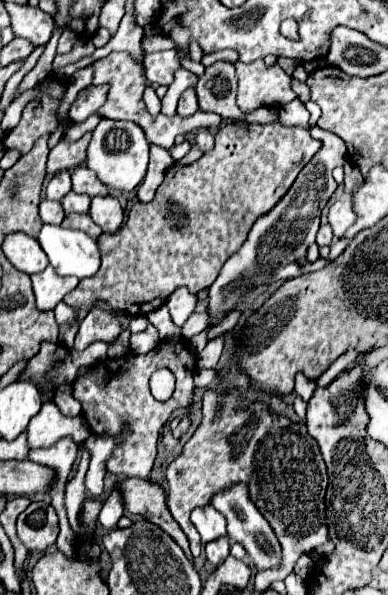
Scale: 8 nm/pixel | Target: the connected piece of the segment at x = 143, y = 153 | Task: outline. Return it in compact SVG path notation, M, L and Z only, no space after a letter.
M101 119L97 129L93 131L91 143L87 147L87 161L85 165L97 173L97 177L113 189L119 191L133 191L147 173L147 161L149 161L149 143L145 139L145 133L139 125L131 121L111 121Z

